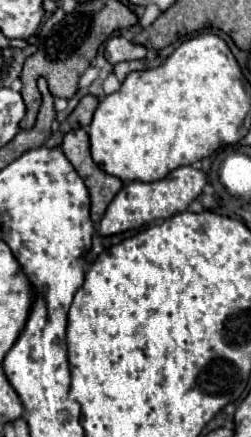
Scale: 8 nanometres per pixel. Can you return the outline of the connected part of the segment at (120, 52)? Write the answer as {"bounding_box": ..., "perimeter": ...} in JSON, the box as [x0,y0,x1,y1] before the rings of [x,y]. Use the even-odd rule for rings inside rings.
{"bounding_box":[105,36,147,64],"perimeter":[[[113,36],[107,40],[105,46],[105,58],[111,64],[119,64],[119,62],[129,62],[129,60],[141,60],[145,58],[147,50],[139,44],[133,44],[129,40],[125,40],[123,36]]]}

